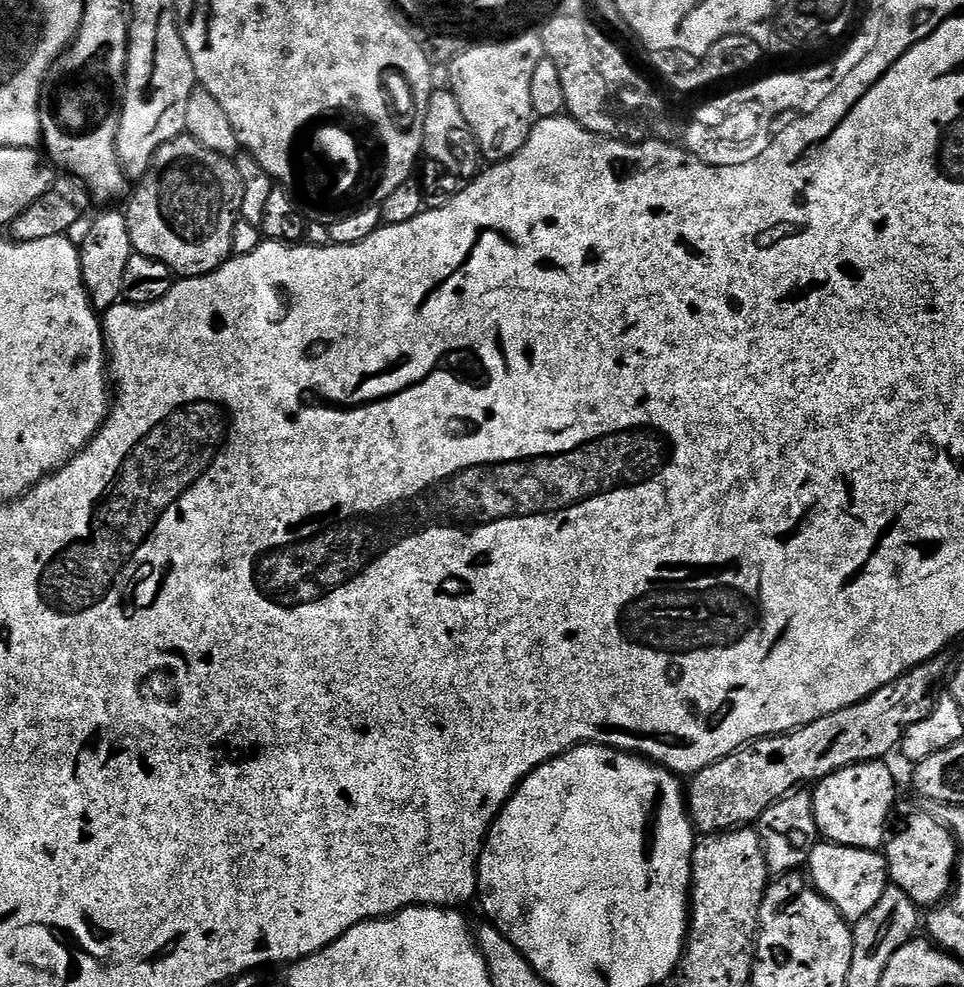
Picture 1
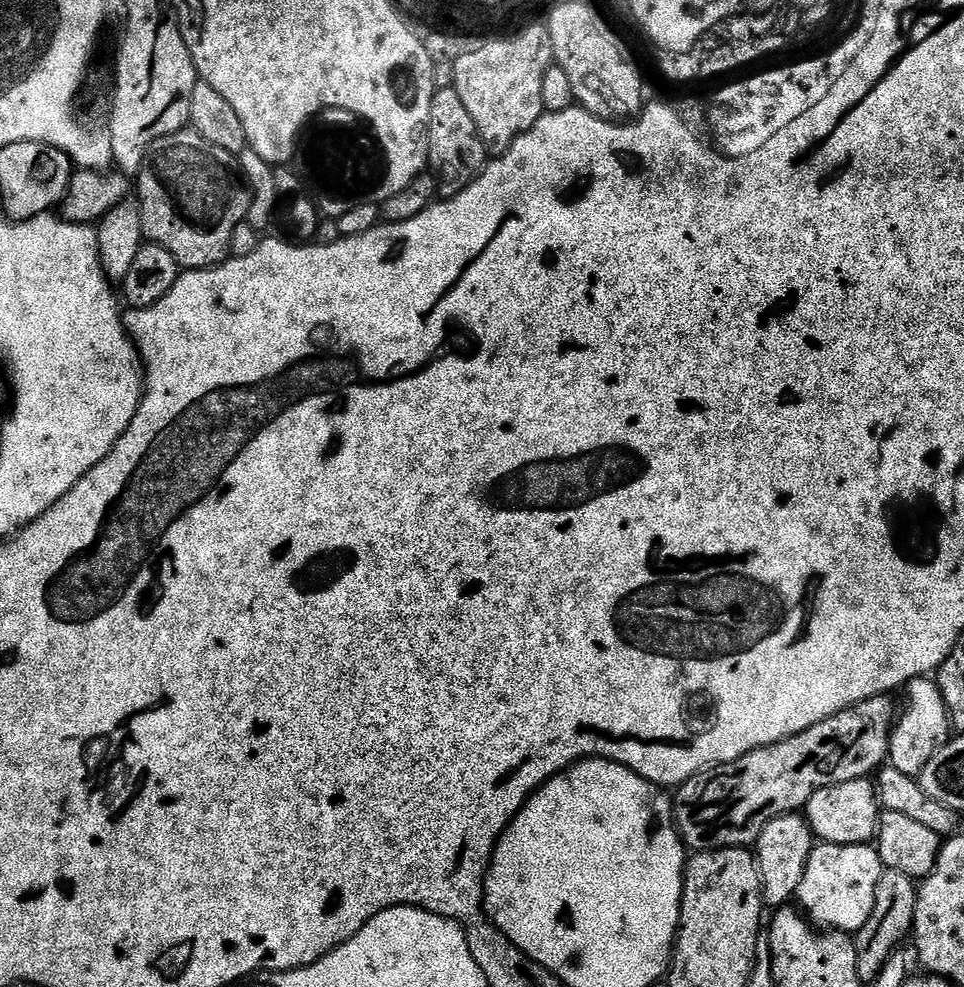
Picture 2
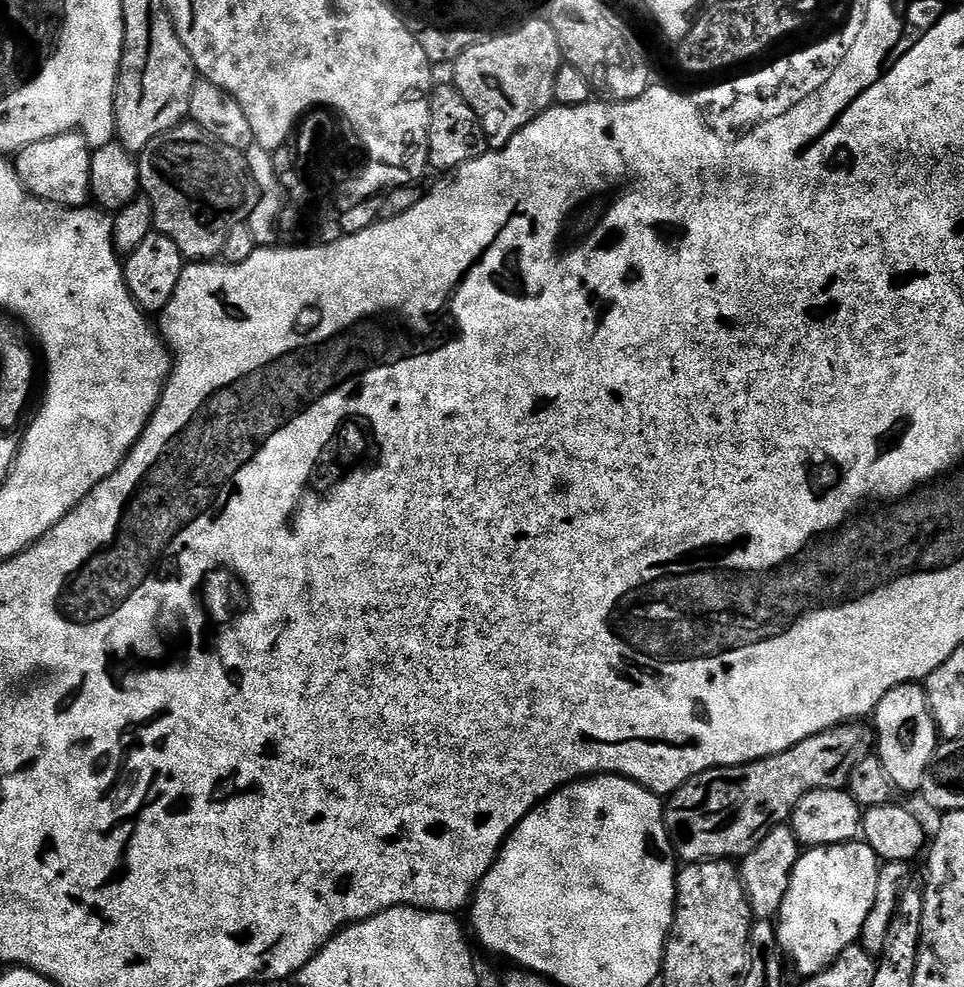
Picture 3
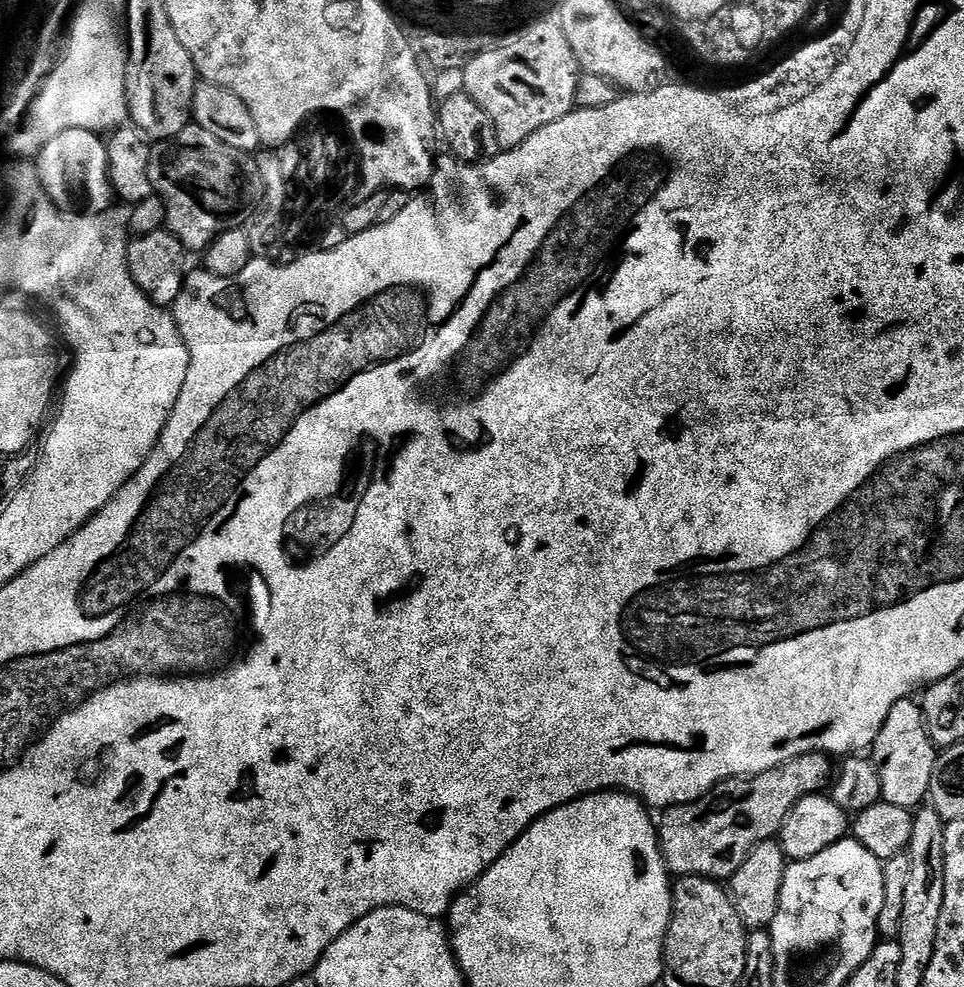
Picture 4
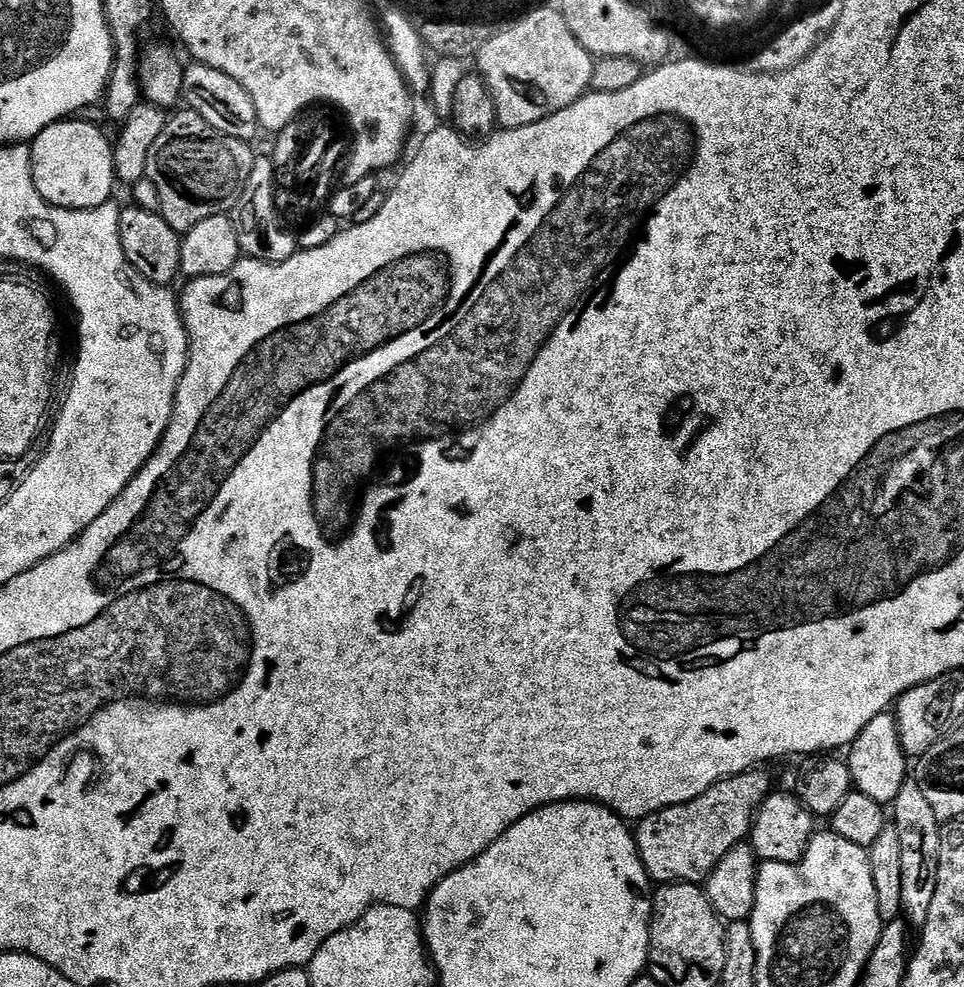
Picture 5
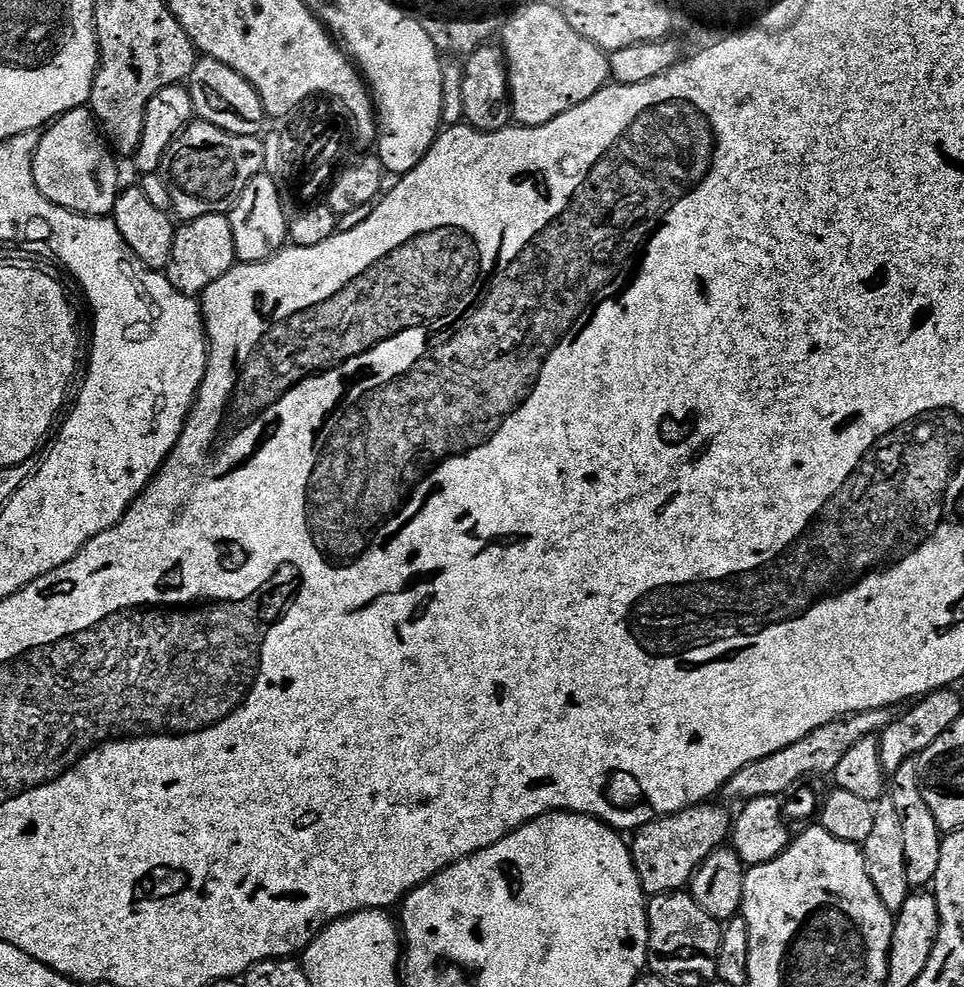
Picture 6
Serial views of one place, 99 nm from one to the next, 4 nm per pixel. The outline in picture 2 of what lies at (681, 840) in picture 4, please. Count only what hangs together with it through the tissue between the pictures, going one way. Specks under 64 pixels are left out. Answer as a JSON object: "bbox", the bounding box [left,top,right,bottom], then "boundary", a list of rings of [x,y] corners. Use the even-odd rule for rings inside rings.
{"bbox":[674,694,898,853],"boundary":[[[885,694],[863,700],[810,726],[797,736],[756,748],[729,764],[718,764],[691,776],[686,783],[679,785],[674,796],[674,819],[681,840],[693,853],[752,846],[771,820],[803,809],[818,790],[871,777],[888,760],[892,726],[898,715],[898,704],[892,699],[891,695]]]}

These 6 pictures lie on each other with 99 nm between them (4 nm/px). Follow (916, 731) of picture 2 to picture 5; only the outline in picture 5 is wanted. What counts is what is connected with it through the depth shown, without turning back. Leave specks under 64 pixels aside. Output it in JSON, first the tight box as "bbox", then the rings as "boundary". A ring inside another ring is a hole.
{"bbox":[846,711,910,806],"boundary":[[[891,711],[878,714],[878,718],[871,720],[862,734],[858,734],[856,741],[847,749],[846,763],[855,791],[885,806],[891,805],[898,798],[898,790],[902,790],[905,780],[910,776],[910,760],[904,755],[896,717]]]}

